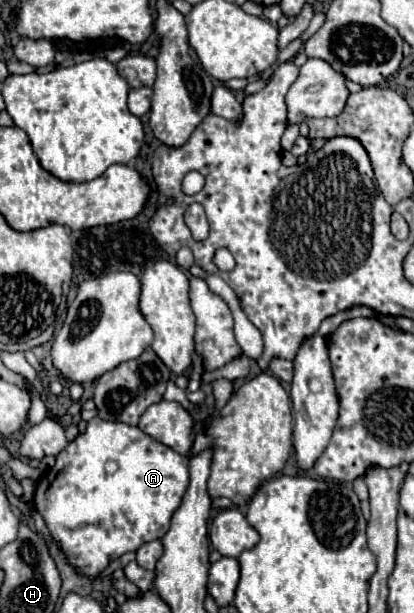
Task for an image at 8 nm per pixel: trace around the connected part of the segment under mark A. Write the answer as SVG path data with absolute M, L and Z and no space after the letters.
M93 417L87 423L87 431L77 435L59 455L57 463L37 483L33 505L47 523L53 541L63 551L67 563L77 575L97 579L113 559L127 551L137 551L143 543L161 539L171 515L181 503L181 497L189 485L189 459L181 457L173 449L153 441L141 433L139 427L117 425Z

